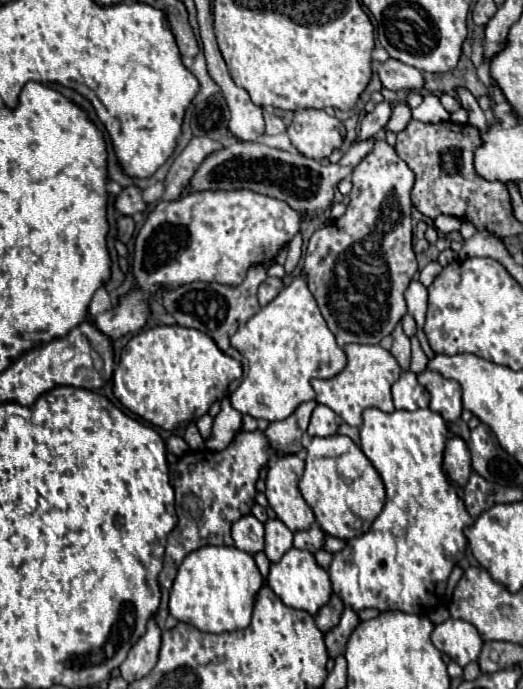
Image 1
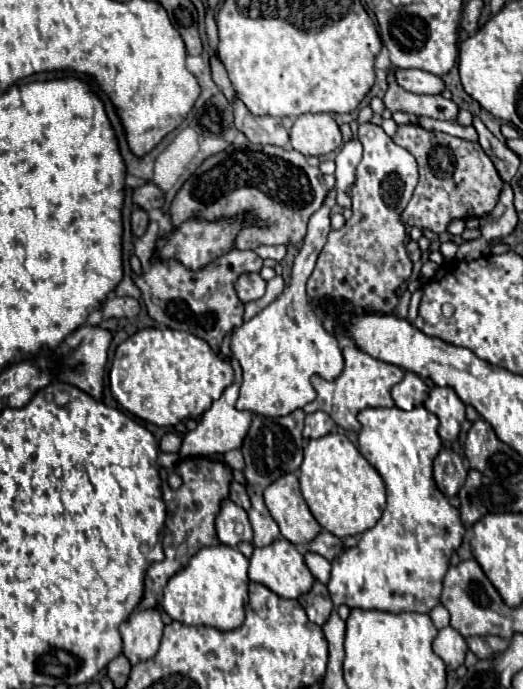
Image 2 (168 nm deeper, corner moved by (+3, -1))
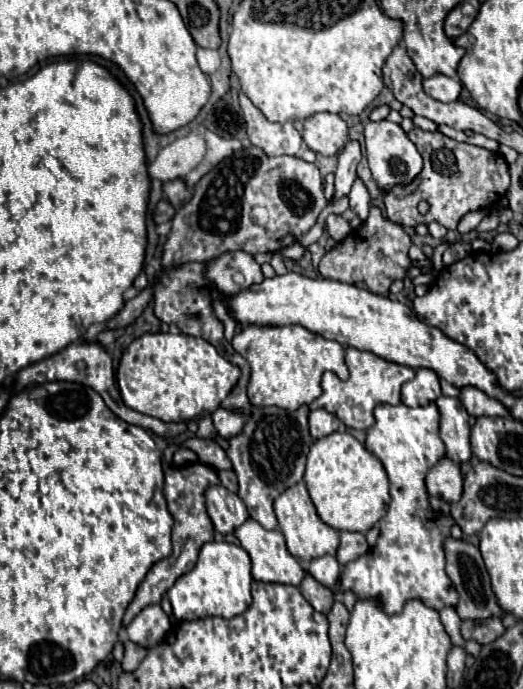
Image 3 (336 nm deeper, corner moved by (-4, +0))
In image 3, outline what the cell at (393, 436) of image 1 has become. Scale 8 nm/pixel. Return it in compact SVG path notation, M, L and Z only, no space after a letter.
M430 403L426 407L406 407L406 405L378 405L374 409L374 417L376 423L368 429L368 437L366 437L366 449L370 453L374 453L388 477L390 477L390 505L388 505L388 513L380 519L380 535L378 535L378 543L376 547L372 547L370 551L366 551L362 557L350 561L340 575L340 593L352 591L360 601L362 599L374 599L382 605L382 609L388 615L396 615L402 613L402 607L406 601L412 599L420 599L424 605L440 611L448 605L456 605L458 603L458 593L450 581L450 577L446 575L446 553L444 553L444 543L450 537L450 529L454 525L452 515L442 517L440 513L436 513L428 499L428 489L426 489L426 473L436 465L436 461L446 453L444 443L438 435L438 407L436 403Z

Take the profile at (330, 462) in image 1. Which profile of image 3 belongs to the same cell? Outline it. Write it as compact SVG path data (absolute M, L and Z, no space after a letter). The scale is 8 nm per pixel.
M330 433L310 447L304 481L320 519L336 531L366 533L386 515L390 505L384 465L350 433Z

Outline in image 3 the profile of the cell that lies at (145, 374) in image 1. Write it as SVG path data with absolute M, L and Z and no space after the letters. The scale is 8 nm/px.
M144 333L142 337L134 339L120 359L120 375L116 373L118 389L122 401L144 415L162 419L162 421L190 421L200 419L204 415L212 415L226 395L232 391L240 377L240 369L218 355L218 351L204 339L184 335L184 333Z

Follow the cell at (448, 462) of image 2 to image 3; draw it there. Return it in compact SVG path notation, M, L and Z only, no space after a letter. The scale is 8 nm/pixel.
M442 457L426 475L428 493L434 497L442 497L448 503L454 503L462 497L464 477L460 465L450 457Z

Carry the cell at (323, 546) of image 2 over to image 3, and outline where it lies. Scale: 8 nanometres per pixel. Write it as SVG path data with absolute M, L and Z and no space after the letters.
M340 531L338 535L340 535L340 545L336 549L336 559L338 559L340 565L346 565L346 563L354 561L356 557L360 557L362 553L366 553L370 549L362 533Z

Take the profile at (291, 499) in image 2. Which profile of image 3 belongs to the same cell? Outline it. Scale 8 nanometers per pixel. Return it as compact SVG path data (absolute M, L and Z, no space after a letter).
M300 481L296 485L292 485L290 489L286 489L276 501L274 501L274 513L278 517L280 529L286 537L286 547L288 551L298 557L300 561L310 561L314 557L322 557L322 555L334 555L336 547L338 547L338 531L332 529L330 525L326 525L318 513L316 507L308 495L306 483Z

